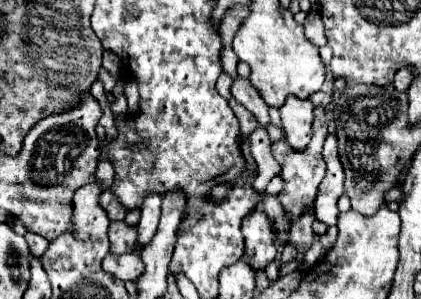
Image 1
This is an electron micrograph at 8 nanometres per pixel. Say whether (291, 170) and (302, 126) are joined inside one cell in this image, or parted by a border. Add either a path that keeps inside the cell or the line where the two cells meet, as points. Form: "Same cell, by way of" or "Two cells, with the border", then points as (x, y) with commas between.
Two cells, with the border (284, 138), (294, 151), (306, 150), (313, 135), (312, 126), (315, 107)

